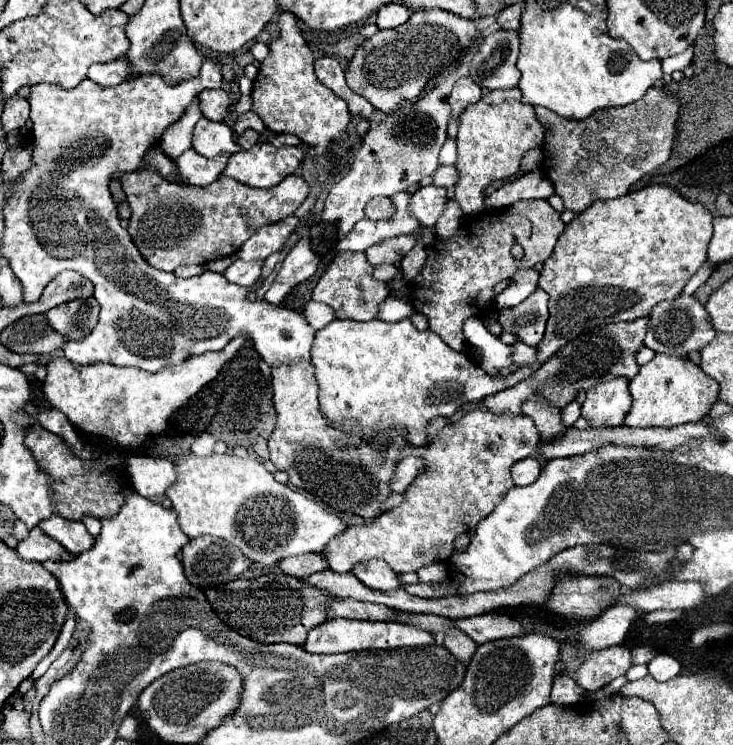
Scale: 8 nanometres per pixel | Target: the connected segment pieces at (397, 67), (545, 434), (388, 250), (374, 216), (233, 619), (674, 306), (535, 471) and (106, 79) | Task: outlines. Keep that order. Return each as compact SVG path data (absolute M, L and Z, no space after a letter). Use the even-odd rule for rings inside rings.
M415 10L403 26L379 30L359 46L345 72L347 86L367 98L377 110L395 112L403 100L415 102L429 78L441 74L449 64L455 64L477 32L475 20L441 10Z
M533 396L533 400L525 402L523 414L533 418L543 444L549 444L551 440L555 440L557 436L561 436L567 430L567 426L561 422L561 410L553 408L545 400L539 400L537 396Z
M397 236L393 240L383 240L375 246L371 246L365 254L367 260L377 266L377 264L401 264L403 256L417 244L415 236Z
M377 196L373 200L369 200L369 204L365 206L365 218L369 220L381 220L381 218L389 218L393 214L395 206L389 198L385 196Z
M267 574L251 580L237 578L229 584L207 588L205 596L221 620L241 636L261 644L289 642L297 646L303 646L309 628L327 620L325 602L331 600L329 596L321 596L321 592L313 592L313 588L305 588L299 578L285 574Z
M677 296L671 302L661 302L653 308L649 330L645 336L645 346L669 354L669 356L687 356L689 352L699 352L705 344L709 344L715 338L715 330L709 324L709 314L705 312L705 304L695 300L693 296Z
M537 458L519 460L519 462L515 462L513 468L511 468L511 476L513 476L515 486L533 484L533 482L539 478L539 472L541 472L541 464L539 464Z
M117 58L105 64L93 64L89 68L87 78L101 84L101 86L117 86L133 76L133 68L129 66L127 58Z

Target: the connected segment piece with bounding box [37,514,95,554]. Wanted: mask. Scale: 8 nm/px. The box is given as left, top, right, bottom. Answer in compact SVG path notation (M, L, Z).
M51 516L37 524L49 538L57 540L65 550L73 554L81 554L93 546L93 536L87 532L83 522L67 520L63 516Z

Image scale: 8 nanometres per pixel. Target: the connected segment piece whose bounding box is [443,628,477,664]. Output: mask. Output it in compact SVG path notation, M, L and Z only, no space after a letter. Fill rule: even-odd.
M453 628L445 634L443 644L461 664L467 664L471 660L473 652L477 650L477 644L473 640L469 640L469 636L465 636L463 632L455 632Z

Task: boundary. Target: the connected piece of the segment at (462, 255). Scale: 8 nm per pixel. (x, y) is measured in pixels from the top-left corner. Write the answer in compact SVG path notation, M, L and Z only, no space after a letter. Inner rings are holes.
M519 200L505 210L483 212L479 216L473 216L471 220L467 218L463 222L463 226L459 228L459 232L451 240L435 238L427 246L427 262L425 262L421 274L413 280L413 294L411 294L413 308L427 316L429 330L439 334L447 346L451 346L453 350L457 350L461 354L467 354L469 346L463 336L463 322L471 316L481 316L487 310L487 306L493 304L495 284L511 278L521 268L541 266L551 256L563 228L565 228L565 224L563 224L559 212L555 212L547 200ZM513 244L523 246L525 256L521 260L511 256Z

